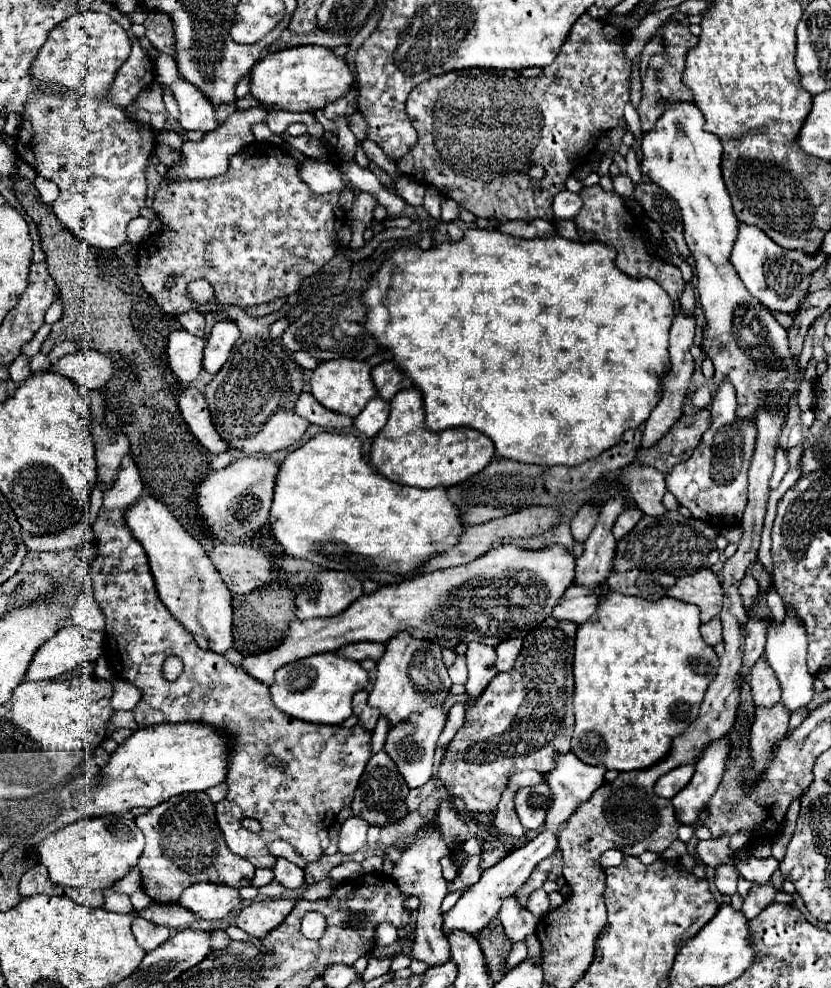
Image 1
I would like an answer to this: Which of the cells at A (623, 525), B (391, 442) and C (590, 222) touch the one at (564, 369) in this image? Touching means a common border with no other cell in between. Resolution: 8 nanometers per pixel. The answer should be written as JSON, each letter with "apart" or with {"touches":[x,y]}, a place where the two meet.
{"A":"apart","B":{"touches":[452,427]},"C":{"touches":[632,277]}}

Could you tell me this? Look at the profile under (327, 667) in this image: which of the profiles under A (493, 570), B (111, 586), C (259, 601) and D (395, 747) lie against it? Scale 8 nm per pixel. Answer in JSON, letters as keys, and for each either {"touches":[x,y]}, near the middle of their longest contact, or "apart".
{"A":{"touches":[297,660]},"B":{"touches":[296,718]},"C":"apart","D":"apart"}

